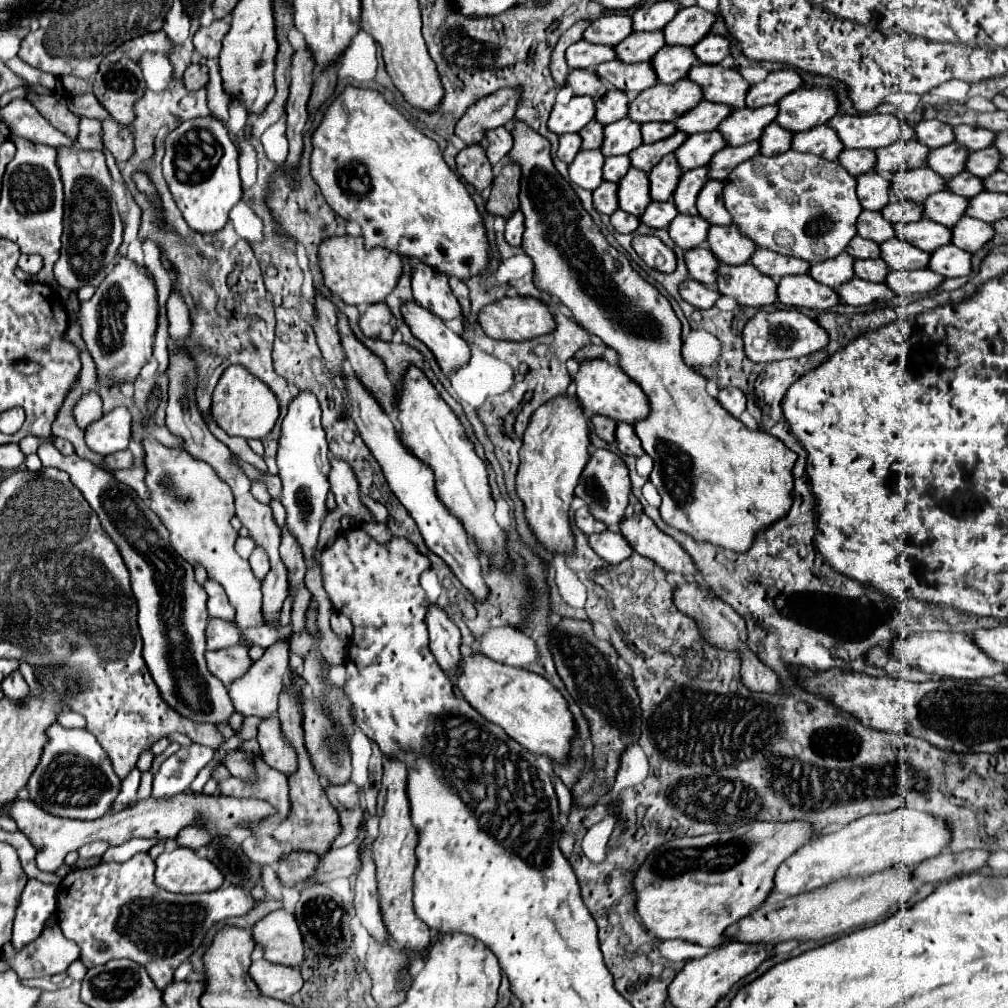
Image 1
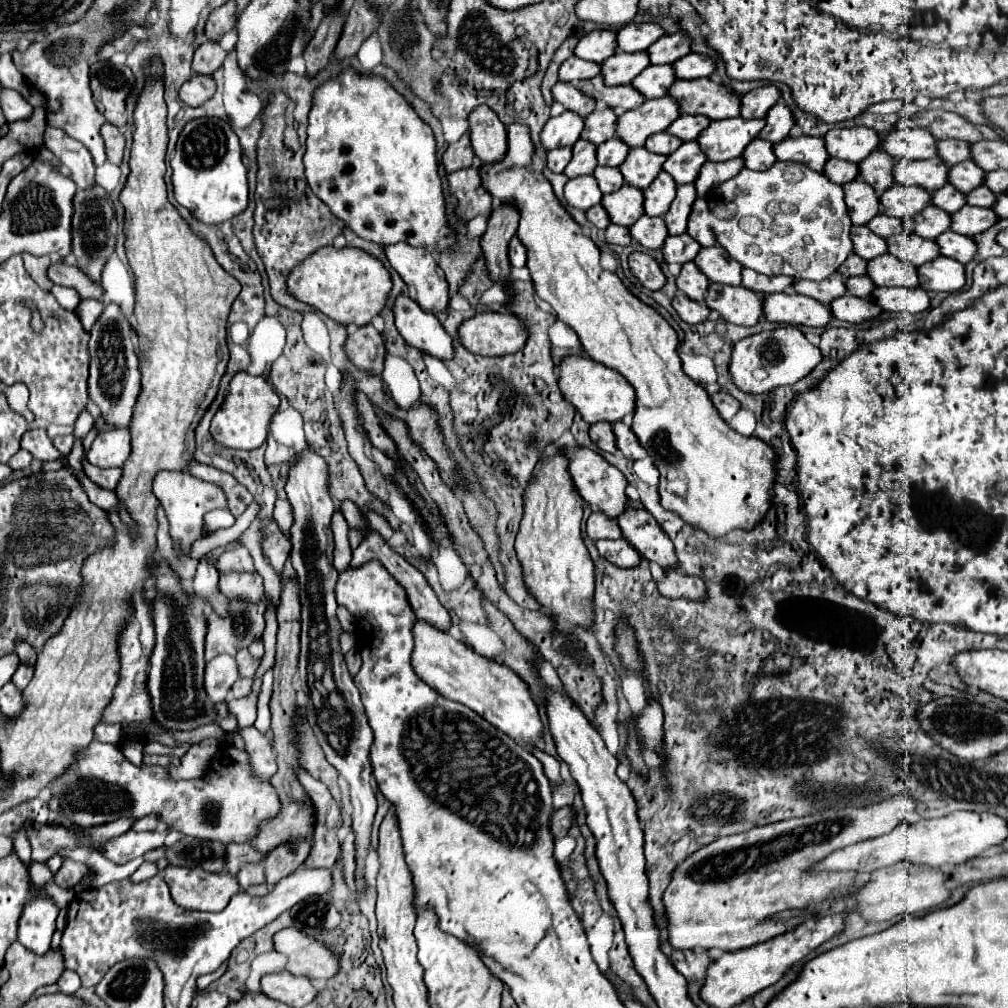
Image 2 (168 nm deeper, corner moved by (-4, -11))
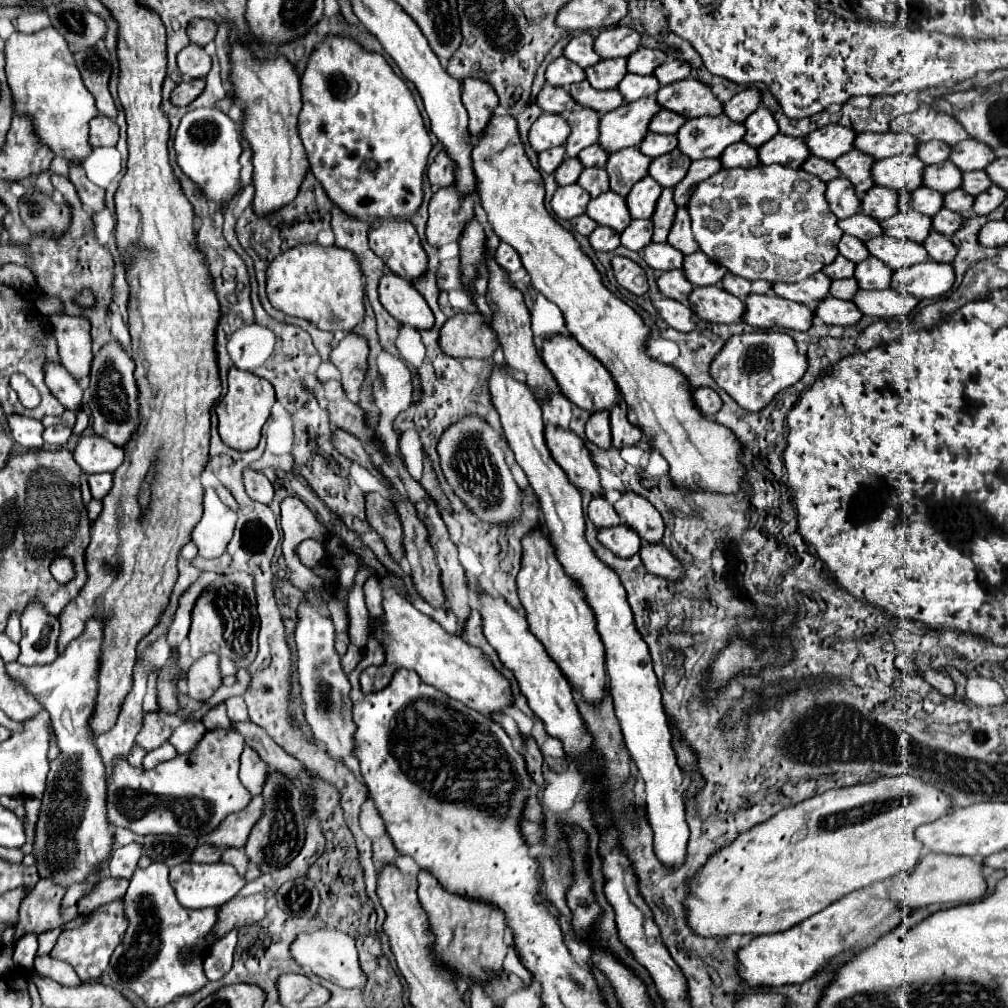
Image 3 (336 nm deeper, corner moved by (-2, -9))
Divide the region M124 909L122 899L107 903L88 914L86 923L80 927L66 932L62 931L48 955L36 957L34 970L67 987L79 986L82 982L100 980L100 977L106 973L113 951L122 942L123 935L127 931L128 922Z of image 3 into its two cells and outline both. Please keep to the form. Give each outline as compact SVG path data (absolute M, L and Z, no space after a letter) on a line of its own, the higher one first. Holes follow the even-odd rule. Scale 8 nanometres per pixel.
M119 899L94 910L88 914L86 923L80 927L62 931L48 956L70 964L82 982L100 980L106 973L113 951L122 942L123 935L127 931L128 922L124 909L122 899Z
M44 955L36 957L34 961L34 970L38 974L49 978L50 980L57 981L59 984L64 984L67 987L79 986L82 980L79 975L74 972L74 968L64 960L56 960L51 956Z

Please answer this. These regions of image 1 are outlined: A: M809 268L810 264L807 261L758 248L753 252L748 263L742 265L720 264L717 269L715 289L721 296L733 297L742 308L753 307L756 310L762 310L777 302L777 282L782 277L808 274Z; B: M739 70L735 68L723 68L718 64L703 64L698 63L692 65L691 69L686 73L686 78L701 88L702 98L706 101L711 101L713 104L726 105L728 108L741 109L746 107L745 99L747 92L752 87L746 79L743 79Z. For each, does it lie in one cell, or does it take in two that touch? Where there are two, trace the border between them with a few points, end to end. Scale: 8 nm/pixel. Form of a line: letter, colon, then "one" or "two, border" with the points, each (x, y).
A: two, border (749, 264), (752, 264), (776, 282)
B: one

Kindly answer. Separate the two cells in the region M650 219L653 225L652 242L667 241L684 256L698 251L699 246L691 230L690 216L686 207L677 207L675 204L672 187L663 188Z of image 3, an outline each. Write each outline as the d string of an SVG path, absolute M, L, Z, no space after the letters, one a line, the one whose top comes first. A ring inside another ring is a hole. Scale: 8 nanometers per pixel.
M672 187L663 188L659 201L656 202L655 212L650 218L653 225L652 242L664 243L667 241L677 208L673 200Z
M678 207L671 231L667 237L667 243L687 256L698 251L699 246L695 242L691 230L691 219L686 207Z

